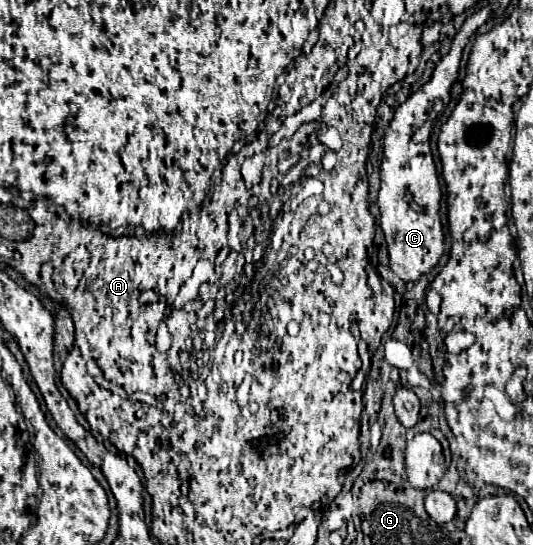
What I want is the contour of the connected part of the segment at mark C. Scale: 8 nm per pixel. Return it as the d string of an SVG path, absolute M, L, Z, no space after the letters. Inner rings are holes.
M453 39L451 51L437 63L429 83L421 87L421 95L411 95L403 105L397 107L389 131L383 139L377 205L381 211L381 229L389 251L389 269L405 283L417 281L421 275L429 273L439 263L445 251L445 243L443 243L445 237L439 219L441 187L433 165L433 155L429 149L429 142L413 143L413 135L425 123L425 117L433 101L449 99L449 91L457 79L459 61L465 45L467 45L465 39Z

